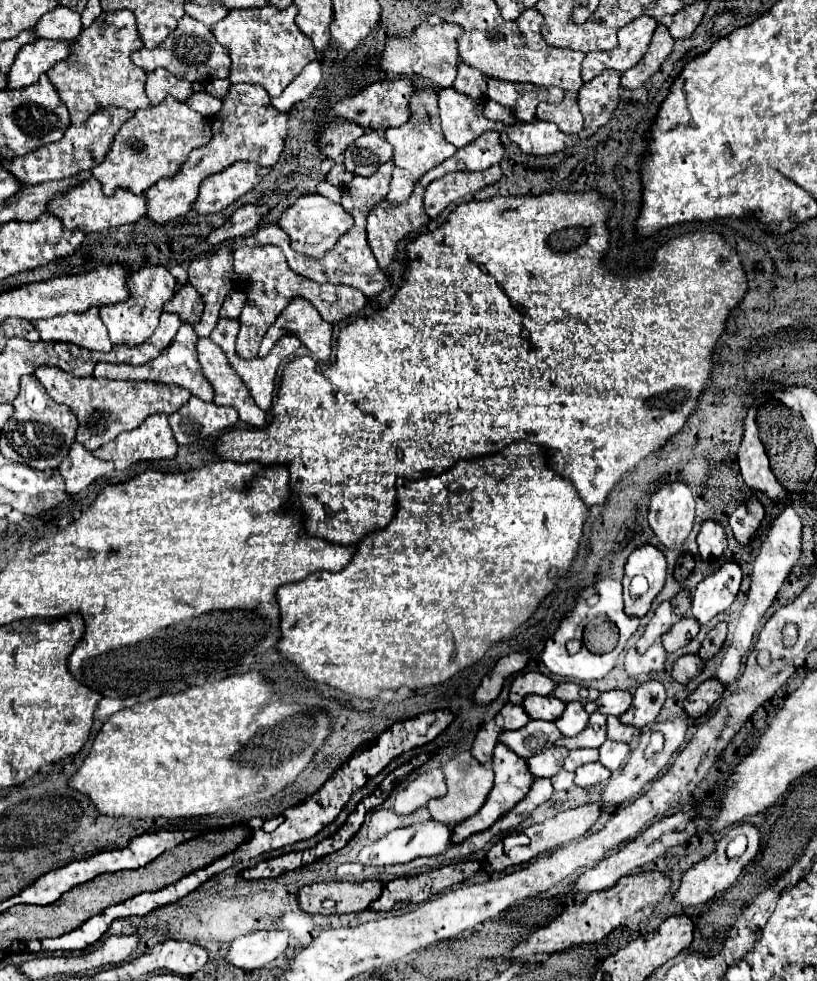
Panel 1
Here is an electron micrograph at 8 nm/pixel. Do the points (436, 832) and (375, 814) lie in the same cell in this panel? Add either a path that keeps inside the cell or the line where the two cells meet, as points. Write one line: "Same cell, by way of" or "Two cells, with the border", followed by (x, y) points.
Two cells, with the border (373, 842), (379, 841), (384, 835), (396, 829), (432, 820)

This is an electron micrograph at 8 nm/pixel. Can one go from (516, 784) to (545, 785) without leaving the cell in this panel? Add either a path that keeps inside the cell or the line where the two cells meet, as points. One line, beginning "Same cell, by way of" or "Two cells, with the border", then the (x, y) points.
Two cells, with the border (504, 814), (512, 809), (513, 806), (516, 806), (516, 803), (524, 799), (535, 778)

